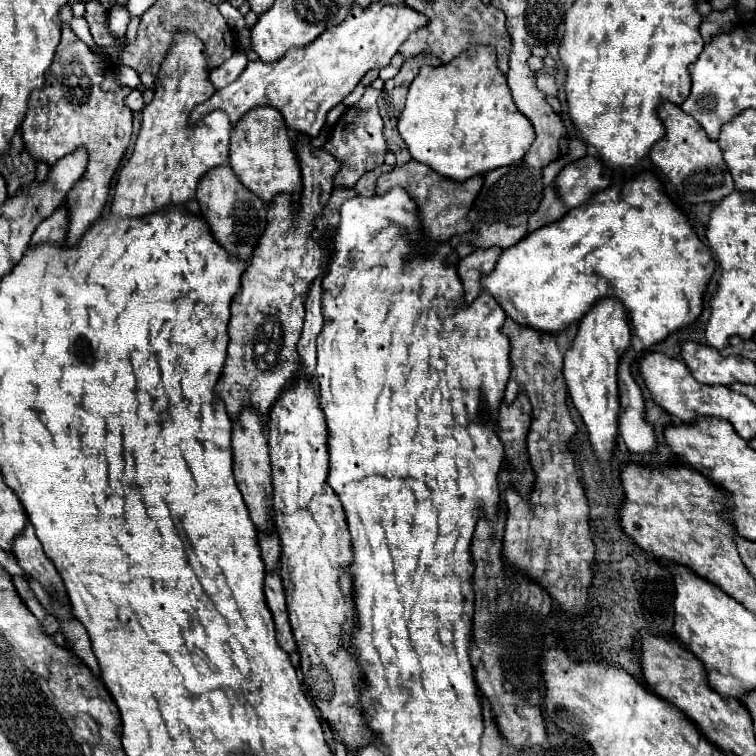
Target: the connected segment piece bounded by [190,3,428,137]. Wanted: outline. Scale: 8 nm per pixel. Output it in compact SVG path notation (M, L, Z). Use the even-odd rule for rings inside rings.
M370 3L366 9L356 5L356 9L352 9L340 25L324 31L324 35L316 37L312 45L294 47L276 63L248 63L234 83L200 103L192 111L190 121L196 123L206 113L222 109L228 113L234 125L244 113L248 113L248 109L258 105L274 105L284 115L288 129L316 137L326 123L328 111L352 93L366 71L374 67L386 67L408 35L426 25L428 17L404 3Z

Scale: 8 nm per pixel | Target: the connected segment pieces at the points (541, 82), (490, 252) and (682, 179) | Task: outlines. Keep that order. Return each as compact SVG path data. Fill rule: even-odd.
M540 75L540 77L538 77L538 87L540 87L546 95L550 95L550 97L556 97L556 95L558 95L558 85L556 85L556 81L554 81L552 75Z
M500 247L476 249L472 255L460 259L458 267L460 267L460 279L462 279L462 285L464 285L466 303L472 303L474 297L478 297L478 293L482 291L480 279L496 267L500 253L502 253Z
M670 101L658 105L658 117L664 123L666 133L652 145L650 159L666 175L674 189L692 203L718 203L730 195L734 191L734 181L722 157L722 149L704 133L704 129L700 129L700 123Z

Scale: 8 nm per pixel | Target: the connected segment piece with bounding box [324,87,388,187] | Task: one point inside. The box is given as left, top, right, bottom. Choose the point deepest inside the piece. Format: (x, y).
(361, 143)

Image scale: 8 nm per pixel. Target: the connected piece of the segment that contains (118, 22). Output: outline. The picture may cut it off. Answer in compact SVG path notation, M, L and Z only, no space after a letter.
M118 7L110 11L110 31L118 37L126 35L126 27L128 27L128 21L130 21L130 13L126 7Z

